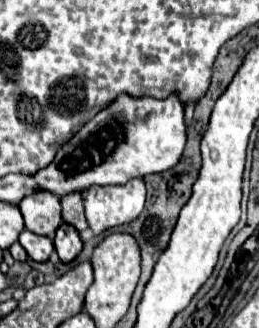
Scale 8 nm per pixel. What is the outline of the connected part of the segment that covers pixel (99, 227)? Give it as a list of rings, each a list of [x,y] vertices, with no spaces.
[[[135,177],[123,185],[93,185],[83,193],[83,199],[87,223],[97,235],[139,217],[145,205],[145,183]]]

